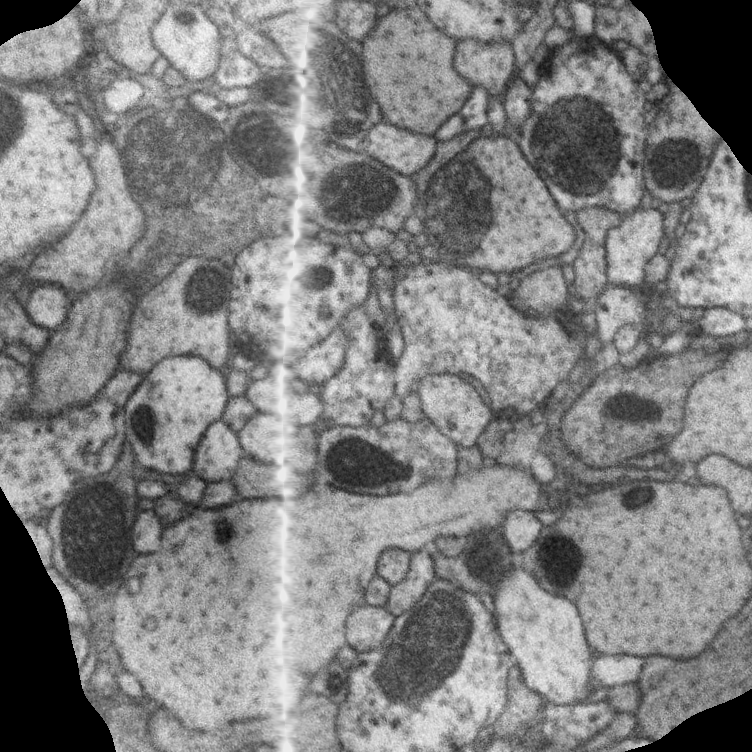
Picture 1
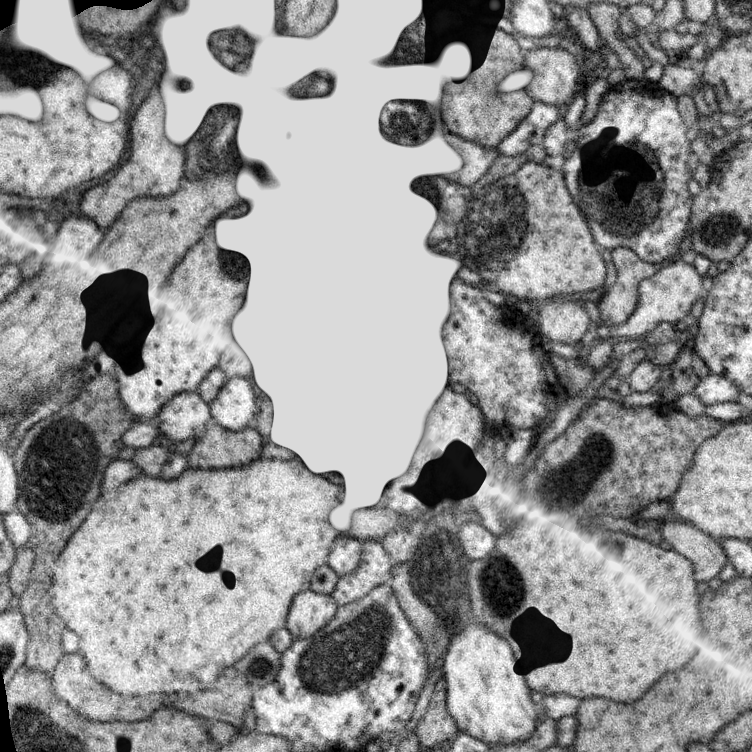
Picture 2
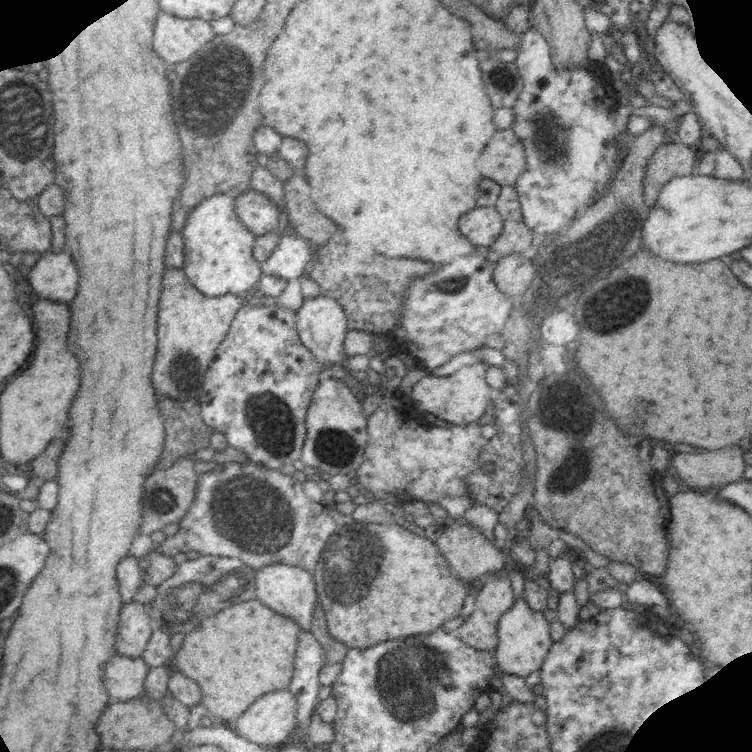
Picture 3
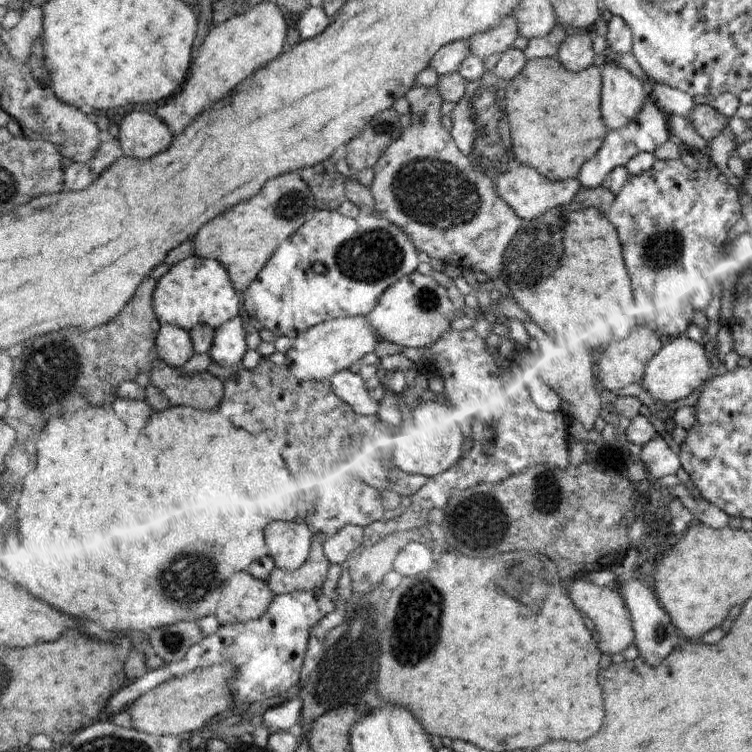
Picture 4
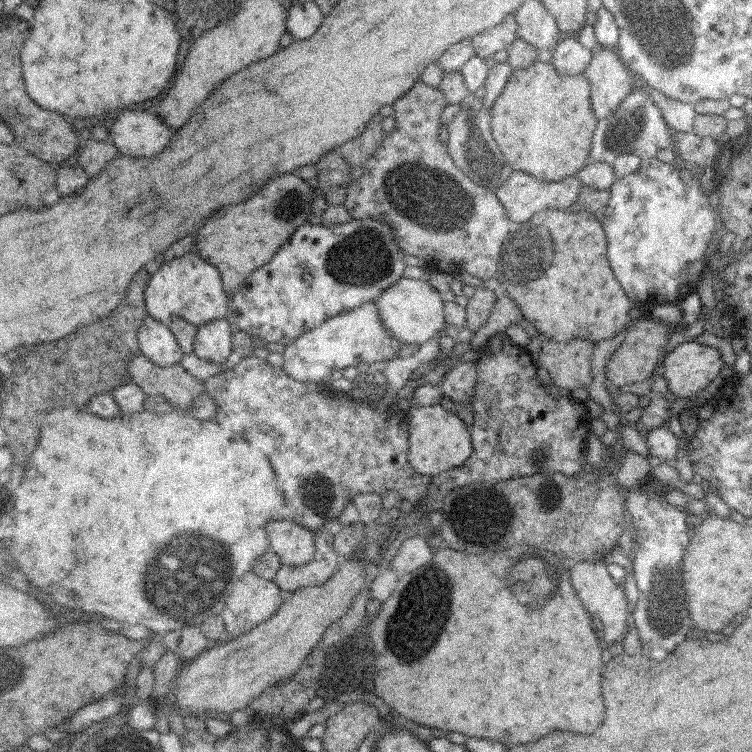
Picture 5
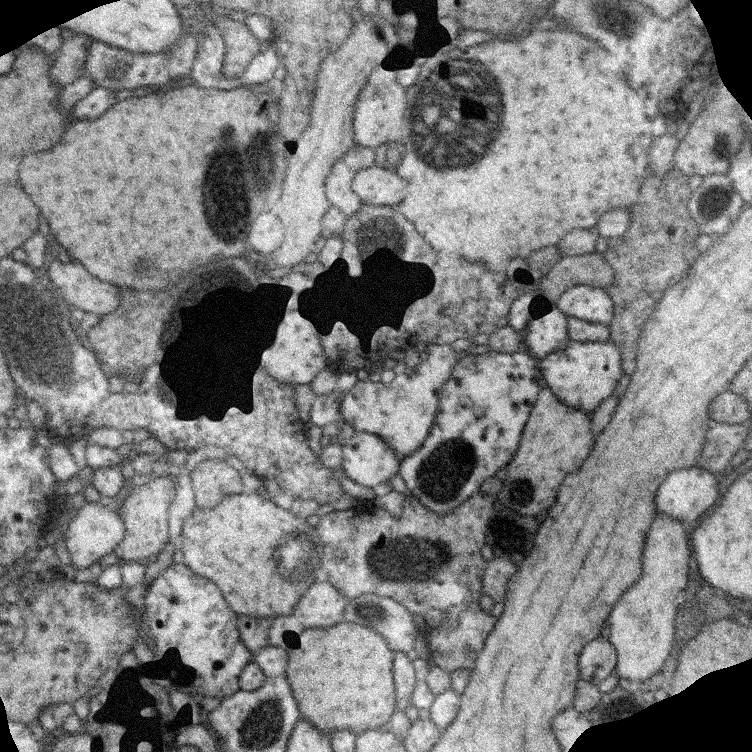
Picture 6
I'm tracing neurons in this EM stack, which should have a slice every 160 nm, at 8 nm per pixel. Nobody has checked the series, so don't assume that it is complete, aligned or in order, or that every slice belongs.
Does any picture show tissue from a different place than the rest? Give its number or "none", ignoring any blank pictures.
none

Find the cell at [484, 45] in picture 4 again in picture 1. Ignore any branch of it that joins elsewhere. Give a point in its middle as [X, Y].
[288, 31]

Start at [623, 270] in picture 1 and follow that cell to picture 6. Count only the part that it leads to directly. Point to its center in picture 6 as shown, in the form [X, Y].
[93, 530]

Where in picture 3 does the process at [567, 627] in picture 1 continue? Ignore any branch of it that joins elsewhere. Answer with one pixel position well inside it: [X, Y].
[696, 216]

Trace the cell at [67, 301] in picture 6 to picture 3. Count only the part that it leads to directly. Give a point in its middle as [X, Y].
[709, 470]

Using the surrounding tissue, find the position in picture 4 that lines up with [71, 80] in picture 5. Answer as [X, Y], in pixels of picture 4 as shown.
[78, 77]

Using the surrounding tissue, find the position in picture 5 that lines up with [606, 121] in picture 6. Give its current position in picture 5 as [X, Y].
[53, 498]

